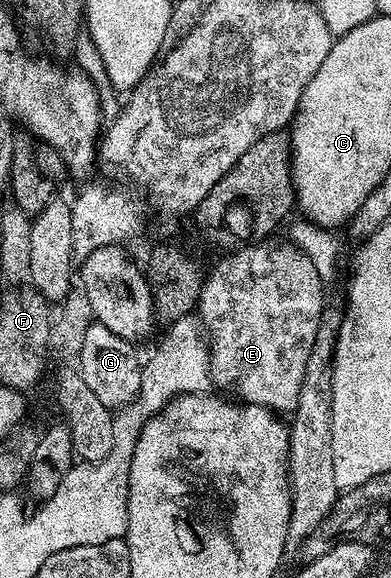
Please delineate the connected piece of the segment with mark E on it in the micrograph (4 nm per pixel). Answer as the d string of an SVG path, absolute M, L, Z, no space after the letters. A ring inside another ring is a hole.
M284 240L277 246L264 246L268 244L244 244L233 254L228 254L212 271L207 271L206 277L200 283L200 300L198 303L198 317L202 323L202 329L208 339L208 374L221 386L222 389L240 390L239 397L245 403L253 406L267 406L273 412L280 410L295 411L298 398L302 392L302 380L306 376L306 360L310 360L312 345L316 342L318 328L322 319L325 317L324 311L324 286L322 275L318 268L313 264L312 257L293 246L291 241Z

